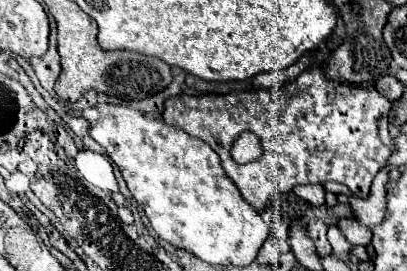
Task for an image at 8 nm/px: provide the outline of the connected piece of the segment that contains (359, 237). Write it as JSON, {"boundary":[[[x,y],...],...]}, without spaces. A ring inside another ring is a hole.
{"boundary":[[[340,218],[337,223],[345,238],[353,245],[370,245],[372,232],[351,218]]]}

